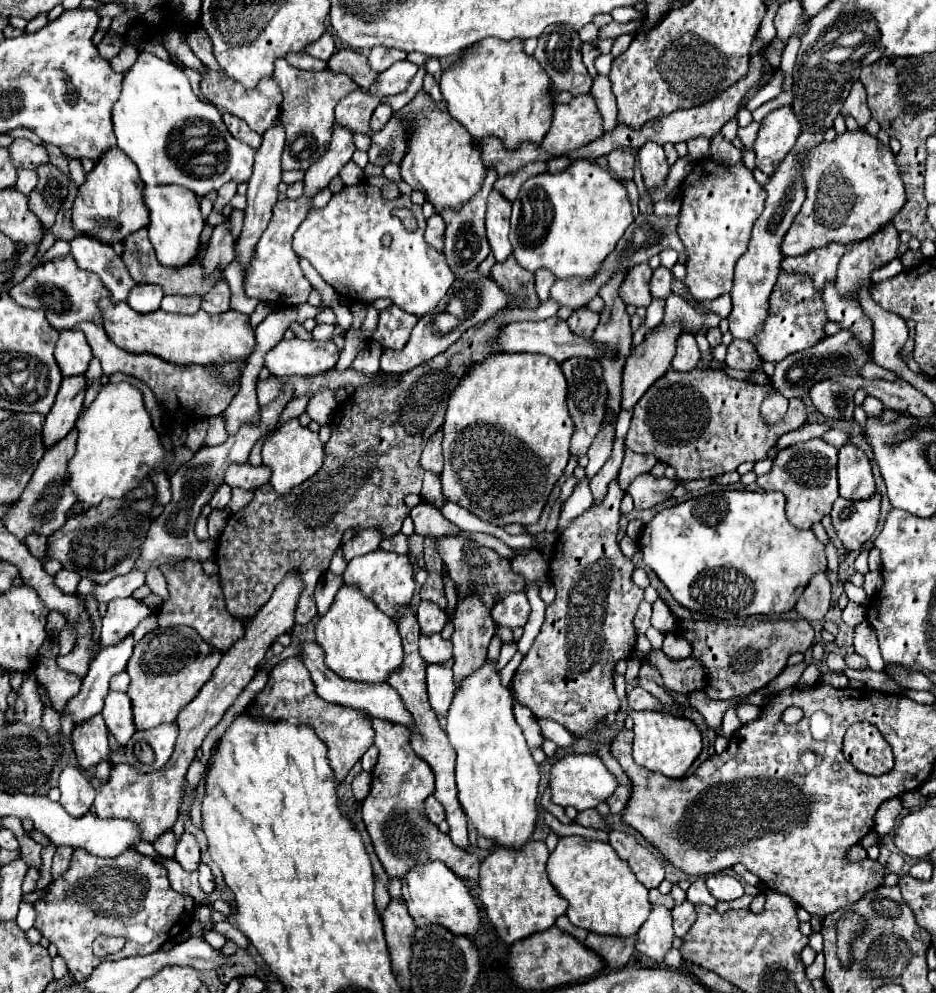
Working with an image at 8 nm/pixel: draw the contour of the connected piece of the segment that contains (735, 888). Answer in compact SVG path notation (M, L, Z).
M723 873L707 877L707 889L719 901L735 901L743 895L741 881L731 875L723 875Z

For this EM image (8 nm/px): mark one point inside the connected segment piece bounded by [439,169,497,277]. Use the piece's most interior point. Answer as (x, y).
(466, 246)

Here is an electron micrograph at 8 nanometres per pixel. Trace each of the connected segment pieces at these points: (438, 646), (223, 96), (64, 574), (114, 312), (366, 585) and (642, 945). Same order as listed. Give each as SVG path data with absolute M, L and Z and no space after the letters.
M439 633L433 637L423 637L419 639L419 651L427 663L437 663L437 661L447 661L453 657L451 651L451 641L445 641Z
M205 67L201 73L201 93L205 95L205 99L209 103L213 103L215 107L219 107L223 113L231 113L239 119L243 119L253 131L257 131L259 135L267 131L267 127L275 121L275 117L279 115L281 111L281 103L283 103L283 95L281 95L281 89L279 85L275 85L273 79L263 79L259 81L259 85L255 89L245 89L243 85L239 85L235 79L223 75L223 73L217 73L209 67Z
M61 569L61 571L55 575L55 585L59 585L59 589L61 589L63 593L75 593L79 579L81 579L81 577L79 577L77 573L67 571L67 569Z
M109 299L99 301L99 307L103 309L103 329L117 347L131 353L159 355L165 361L179 365L225 365L245 361L257 345L255 331L249 325L249 315L233 309L219 315L209 315L201 309L195 315L175 315L161 309L141 315L125 301L111 303Z
M377 549L377 551L369 553L369 555L353 557L347 563L347 569L343 573L343 581L345 583L355 583L363 591L363 595L369 597L389 617L395 617L395 611L397 611L399 605L411 601L413 589L415 589L413 565L411 565L409 557L389 553L389 551L383 551L383 549Z
M653 905L649 919L643 923L643 927L637 933L637 943L635 943L637 951L661 963L667 951L673 947L673 939L675 933L671 927L669 909L663 905Z

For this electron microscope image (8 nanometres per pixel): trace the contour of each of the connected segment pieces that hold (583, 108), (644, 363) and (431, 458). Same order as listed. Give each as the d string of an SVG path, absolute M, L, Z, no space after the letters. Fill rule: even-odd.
M593 95L573 97L571 103L557 103L551 127L543 139L543 149L559 157L571 149L579 149L605 133L601 113Z
M665 327L659 331L649 331L645 335L645 341L637 347L633 347L631 355L627 357L627 363L623 367L623 381L621 381L621 389L623 389L623 409L631 411L635 407L635 403L641 399L641 395L661 377L669 371L671 367L671 359L675 355L675 339L683 333L681 327Z
M437 429L425 449L423 449L423 455L421 455L421 467L427 469L427 471L433 471L433 473L441 473L443 471L443 453L441 453L441 441L443 441L443 431Z

